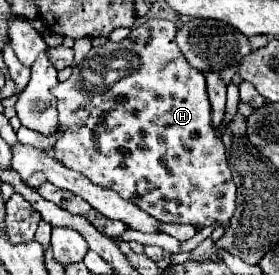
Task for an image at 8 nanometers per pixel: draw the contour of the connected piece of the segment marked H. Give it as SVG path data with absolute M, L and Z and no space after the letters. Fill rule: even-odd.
M153 18L153 20L147 20L141 26L133 28L131 34L117 44L107 42L105 46L91 48L89 54L73 68L73 74L65 82L59 82L53 88L53 96L57 98L57 110L59 110L59 126L65 134L55 144L53 152L59 158L59 162L63 162L67 168L85 174L95 184L101 184L101 186L115 190L123 200L137 204L141 210L149 212L157 220L163 220L167 224L191 224L195 228L203 228L203 226L207 226L207 222L227 224L227 220L231 220L231 216L235 212L235 182L233 182L231 170L227 166L225 146L223 146L221 138L215 134L215 128L211 128L211 106L209 106L209 100L207 100L205 78L197 68L191 68L191 64L183 58L183 54L177 48L175 34L177 34L177 26L173 22ZM99 80L117 80L117 82L111 88L99 90Z

